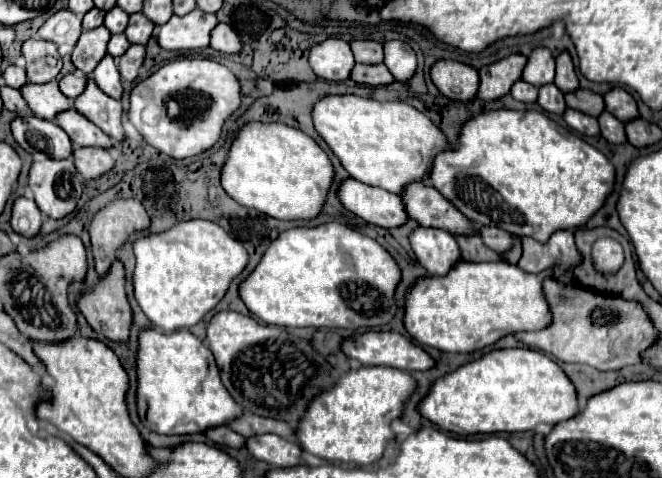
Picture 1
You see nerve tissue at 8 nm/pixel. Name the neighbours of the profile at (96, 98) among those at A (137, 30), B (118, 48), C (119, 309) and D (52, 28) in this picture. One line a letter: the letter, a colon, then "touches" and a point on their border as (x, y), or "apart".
A: apart
B: apart
C: apart
D: apart

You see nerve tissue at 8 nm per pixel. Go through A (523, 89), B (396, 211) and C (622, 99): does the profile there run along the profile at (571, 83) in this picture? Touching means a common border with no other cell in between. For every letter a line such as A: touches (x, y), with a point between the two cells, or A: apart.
A: apart
B: apart
C: apart

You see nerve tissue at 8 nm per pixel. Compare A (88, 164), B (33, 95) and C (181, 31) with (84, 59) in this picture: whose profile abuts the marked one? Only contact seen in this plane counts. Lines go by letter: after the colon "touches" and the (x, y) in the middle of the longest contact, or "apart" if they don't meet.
A: apart
B: apart
C: apart

